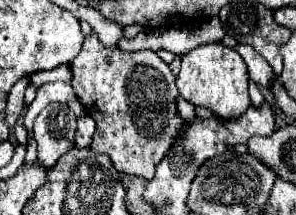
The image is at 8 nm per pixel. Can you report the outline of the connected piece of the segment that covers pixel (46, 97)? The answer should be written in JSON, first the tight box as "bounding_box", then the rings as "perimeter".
{"bounding_box":[24,83,76,133],"perimeter":[[[46,83],[46,85],[42,85],[42,87],[38,89],[36,99],[30,103],[30,107],[28,107],[26,115],[24,115],[24,125],[26,125],[28,133],[32,131],[32,123],[34,123],[36,115],[38,115],[48,103],[54,103],[54,101],[58,101],[58,103],[68,103],[68,101],[72,101],[74,97],[76,97],[76,95],[74,95],[74,91],[72,91],[72,87],[70,87],[68,83]]]}

